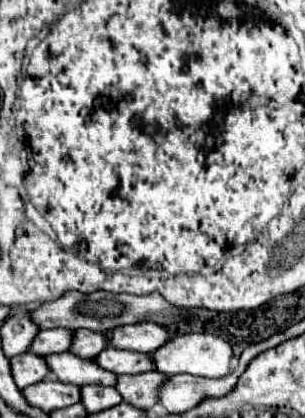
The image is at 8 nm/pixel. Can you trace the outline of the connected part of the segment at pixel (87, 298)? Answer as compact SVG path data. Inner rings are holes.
M95 291L95 293L65 293L65 297L59 297L49 303L41 303L37 309L29 311L31 321L39 325L39 329L51 329L51 327L63 327L63 329L91 329L91 331L107 331L117 325L129 325L139 321L155 321L161 325L169 325L177 321L179 317L187 315L187 309L179 309L169 305L161 295L127 295L127 293L107 293L107 291Z

